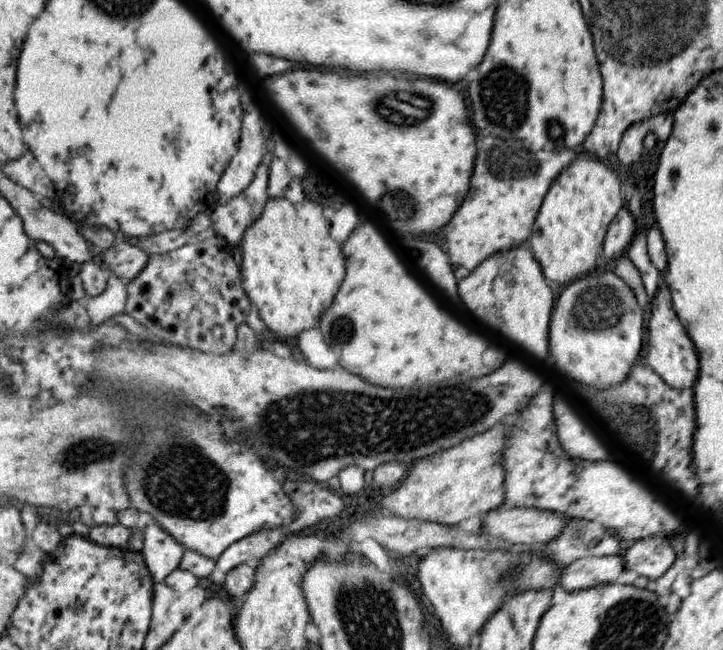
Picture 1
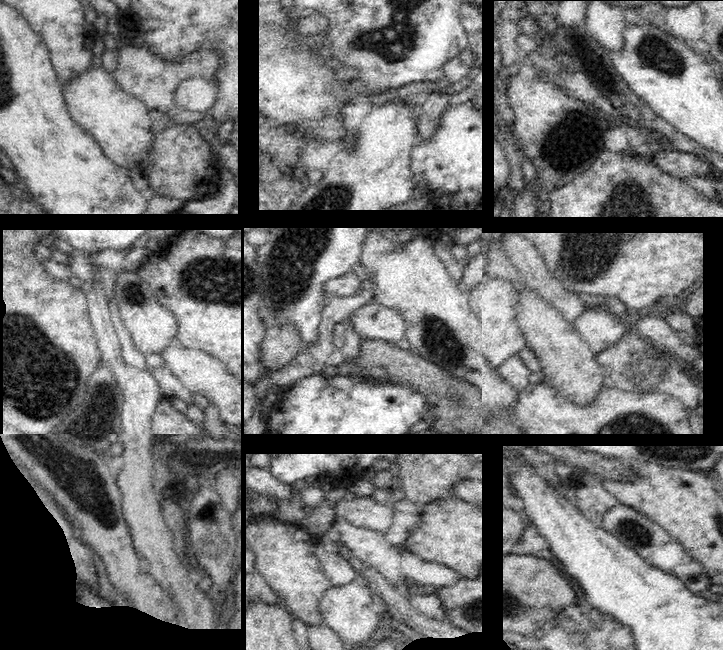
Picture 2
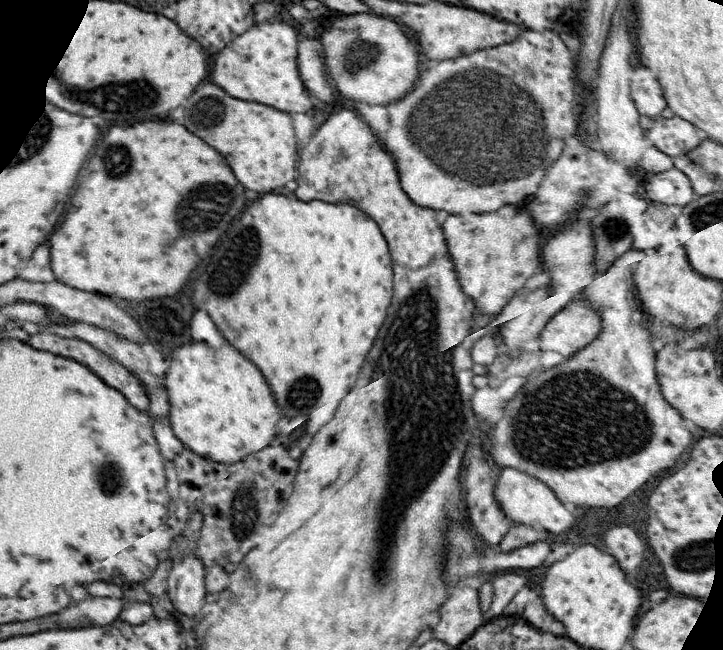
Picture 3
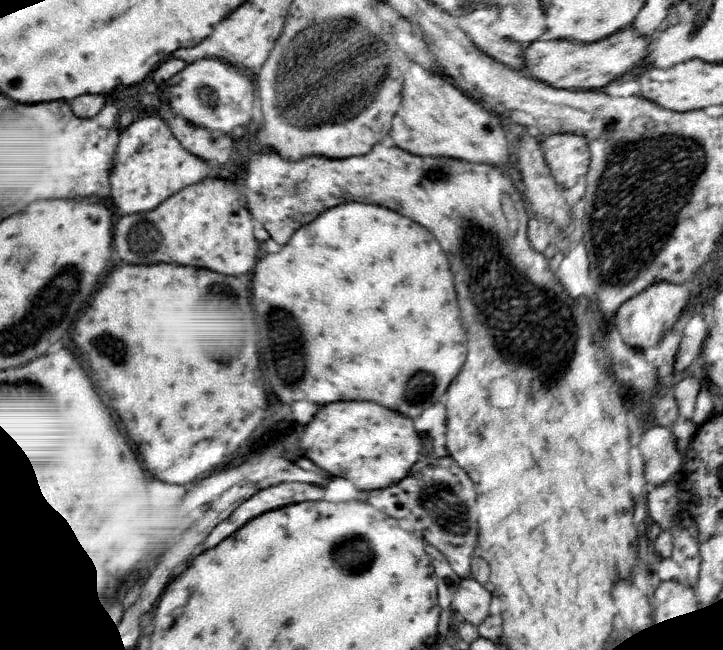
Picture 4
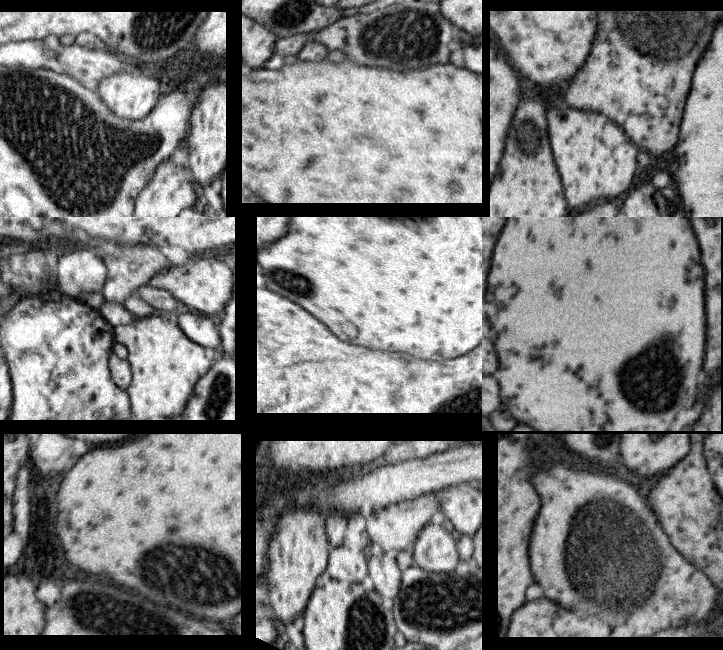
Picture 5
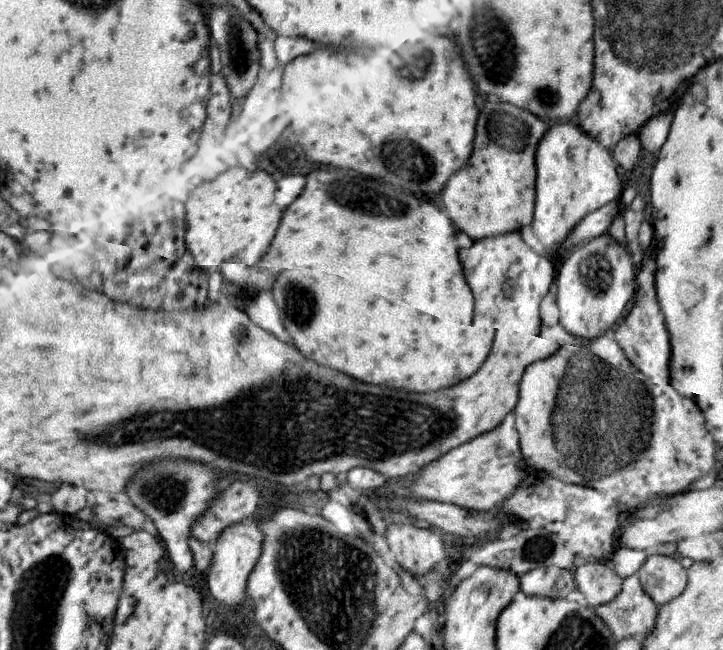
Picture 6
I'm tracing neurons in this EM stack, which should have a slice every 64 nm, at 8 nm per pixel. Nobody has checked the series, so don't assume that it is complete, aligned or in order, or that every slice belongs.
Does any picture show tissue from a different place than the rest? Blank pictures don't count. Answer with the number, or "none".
2

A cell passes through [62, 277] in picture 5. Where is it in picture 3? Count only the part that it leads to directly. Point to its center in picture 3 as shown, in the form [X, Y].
[455, 625]

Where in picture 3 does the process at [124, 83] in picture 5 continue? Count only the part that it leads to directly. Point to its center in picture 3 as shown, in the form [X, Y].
[568, 332]

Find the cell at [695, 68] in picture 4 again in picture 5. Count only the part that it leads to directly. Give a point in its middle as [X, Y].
[155, 213]

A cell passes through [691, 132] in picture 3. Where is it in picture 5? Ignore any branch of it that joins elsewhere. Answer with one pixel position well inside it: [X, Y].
[432, 549]

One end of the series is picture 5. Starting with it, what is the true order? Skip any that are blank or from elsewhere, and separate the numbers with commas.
5, 4, 3, 6, 1

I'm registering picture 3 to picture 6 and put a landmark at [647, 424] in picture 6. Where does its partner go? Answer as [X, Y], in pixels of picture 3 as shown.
[513, 84]

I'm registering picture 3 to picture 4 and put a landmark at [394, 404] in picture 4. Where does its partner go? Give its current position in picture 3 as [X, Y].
[273, 396]

